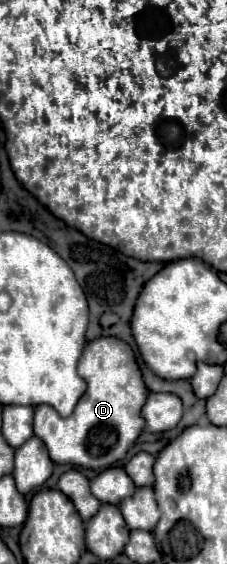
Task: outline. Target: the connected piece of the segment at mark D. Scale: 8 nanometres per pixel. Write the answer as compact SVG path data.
M98 338L86 344L78 374L82 374L88 388L78 400L72 416L62 418L46 404L36 406L34 434L46 444L52 462L72 464L86 470L106 470L120 462L140 436L144 428L140 410L142 402L146 402L148 390L140 368L134 362L134 352L126 342L116 338Z

